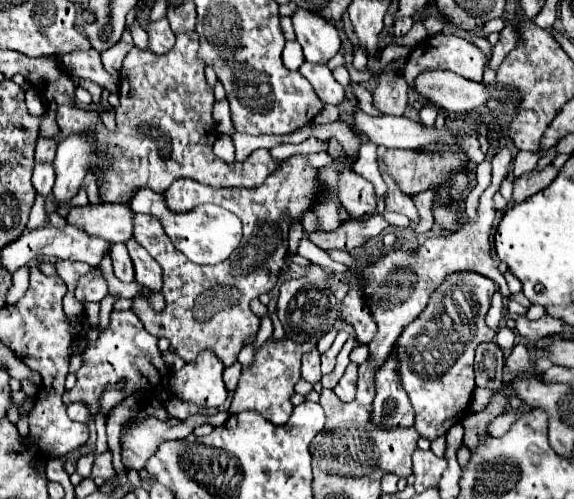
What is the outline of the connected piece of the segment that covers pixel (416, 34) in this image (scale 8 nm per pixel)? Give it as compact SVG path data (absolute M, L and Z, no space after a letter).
M414 22L411 30L402 38L393 37L393 40L396 44L402 46L408 46L414 48L416 43L420 43L421 41L427 38L427 30L421 22Z

